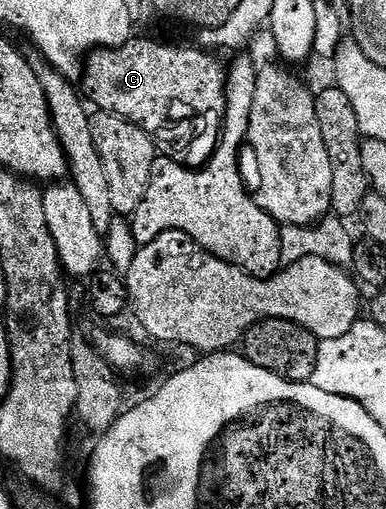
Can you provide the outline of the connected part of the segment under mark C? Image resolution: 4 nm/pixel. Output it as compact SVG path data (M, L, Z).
M133 37L120 47L99 47L91 52L85 60L85 84L87 83L88 91L86 91L86 94L89 99L89 94L91 94L92 101L96 103L94 106L98 110L107 111L110 115L120 115L120 117L129 120L133 125L145 129L145 133L149 133L151 138L155 140L156 152L162 158L171 159L183 167L202 169L211 162L215 148L219 146L219 141L223 134L223 118L227 116L227 71L211 55L214 54L208 53L195 45L192 45L192 47L170 47L169 44L158 43L155 39L139 39L139 37Z

